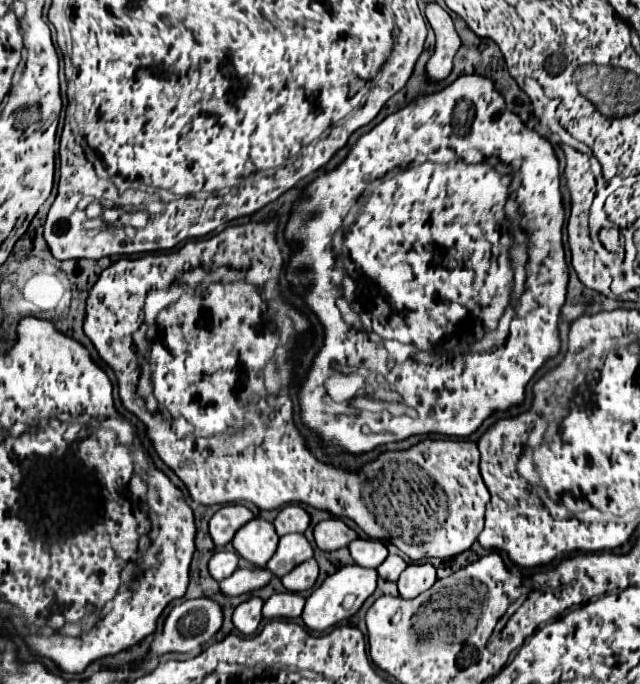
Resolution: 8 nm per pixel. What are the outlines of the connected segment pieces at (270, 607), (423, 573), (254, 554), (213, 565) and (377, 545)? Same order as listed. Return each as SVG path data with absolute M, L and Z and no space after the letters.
M283 592L283 594L273 594L265 606L263 606L263 616L265 618L299 618L305 606L305 598L293 592Z
M409 564L397 580L399 594L401 598L417 598L421 592L429 590L435 580L437 576L433 564Z
M261 518L249 520L245 526L237 530L237 534L231 540L235 552L259 568L263 568L269 562L277 548L277 542L279 536L275 534L273 524Z
M215 552L209 560L209 574L219 582L237 570L237 560L239 556L235 552Z
M371 538L353 540L349 544L349 552L355 564L365 566L365 568L377 568L389 554L381 540L371 540Z

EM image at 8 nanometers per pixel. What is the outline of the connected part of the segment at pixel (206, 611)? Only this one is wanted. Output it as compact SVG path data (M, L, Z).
M197 598L197 600L183 600L177 606L173 606L173 610L169 612L169 616L165 618L163 624L163 634L153 640L149 654L151 656L163 656L167 652L199 652L201 646L213 638L213 634L221 628L223 624L223 614L221 614L221 606L209 598Z

